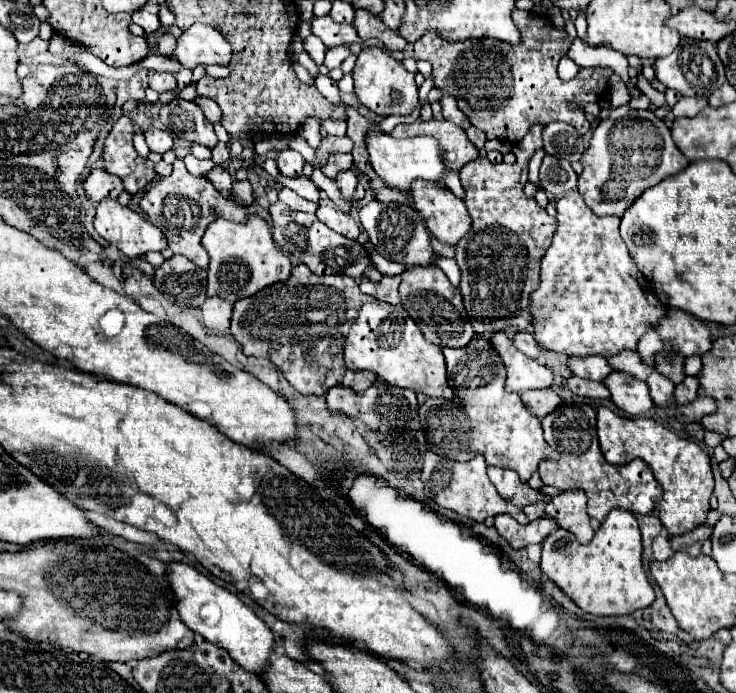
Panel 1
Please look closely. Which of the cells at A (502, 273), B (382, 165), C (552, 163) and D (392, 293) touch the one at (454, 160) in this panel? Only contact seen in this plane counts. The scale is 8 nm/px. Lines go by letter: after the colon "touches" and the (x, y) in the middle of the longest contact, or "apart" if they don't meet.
A: touches (467, 163)
B: touches (424, 135)
C: apart
D: apart

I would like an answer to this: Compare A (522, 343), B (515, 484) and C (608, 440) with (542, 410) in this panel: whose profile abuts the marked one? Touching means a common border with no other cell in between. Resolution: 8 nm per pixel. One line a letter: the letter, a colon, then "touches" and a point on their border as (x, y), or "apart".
A: apart
B: apart
C: apart

